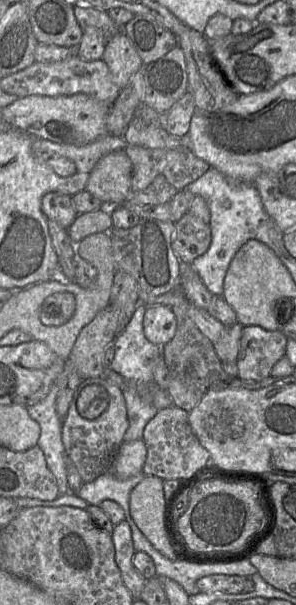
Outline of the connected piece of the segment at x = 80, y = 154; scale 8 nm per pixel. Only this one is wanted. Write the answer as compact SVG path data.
M106 134L84 146L58 144L37 138L34 138L32 146L36 155L43 152L59 154L71 160L75 164L77 172L90 174L95 164L103 156L113 151L125 150L127 143L123 137Z

